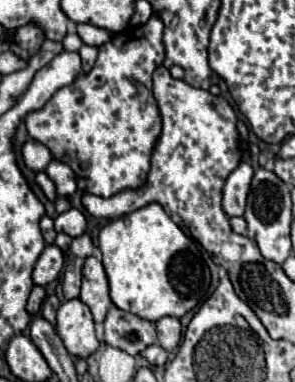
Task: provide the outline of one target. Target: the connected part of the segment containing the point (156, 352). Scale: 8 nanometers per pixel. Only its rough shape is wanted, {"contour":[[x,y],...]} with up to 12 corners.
{"contour":[[150,345],[142,355],[150,365],[164,365],[168,353],[160,345]]}

